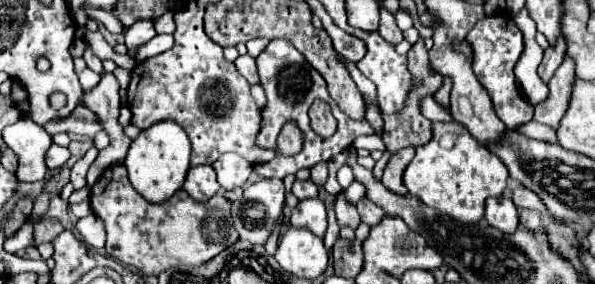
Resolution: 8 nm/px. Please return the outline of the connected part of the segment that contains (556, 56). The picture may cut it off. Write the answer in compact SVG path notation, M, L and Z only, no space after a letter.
M563 35L557 39L557 45L549 45L549 47L545 49L543 61L541 61L541 65L539 65L539 77L541 77L545 83L553 77L553 73L555 73L557 67L561 65L561 61L563 61L563 57L565 57L565 51L567 51L567 45L565 45L565 37L563 37Z

